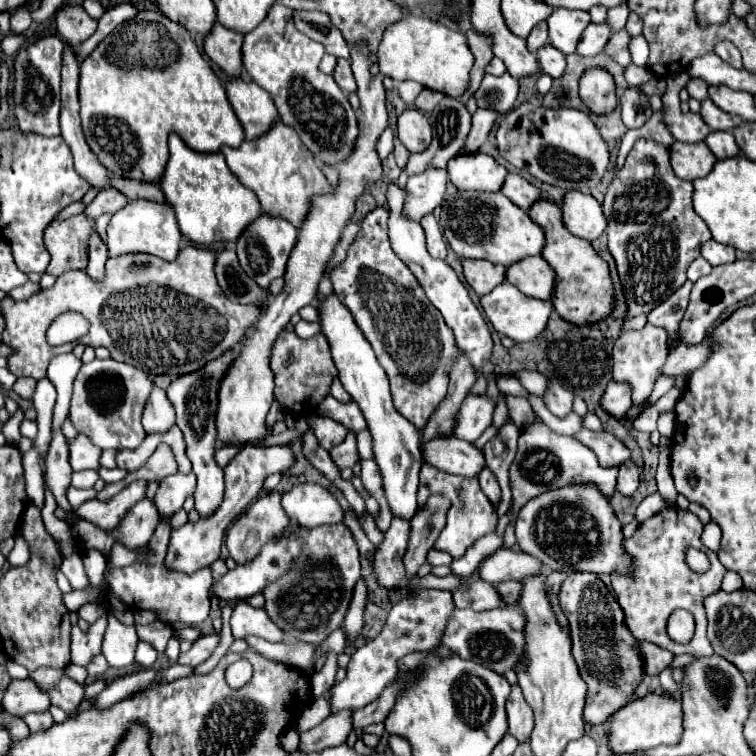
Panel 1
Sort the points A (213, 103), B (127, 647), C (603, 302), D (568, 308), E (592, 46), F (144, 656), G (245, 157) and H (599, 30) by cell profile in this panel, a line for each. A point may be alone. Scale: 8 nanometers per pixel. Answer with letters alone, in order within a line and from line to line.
A
B
C D
E H
F
G

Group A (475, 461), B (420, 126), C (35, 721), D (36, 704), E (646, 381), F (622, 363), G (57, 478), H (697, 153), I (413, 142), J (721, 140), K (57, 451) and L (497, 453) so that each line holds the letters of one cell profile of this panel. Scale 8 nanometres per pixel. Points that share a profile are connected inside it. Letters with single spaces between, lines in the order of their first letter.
A
B I
C
D
E F
G K
H
J
L

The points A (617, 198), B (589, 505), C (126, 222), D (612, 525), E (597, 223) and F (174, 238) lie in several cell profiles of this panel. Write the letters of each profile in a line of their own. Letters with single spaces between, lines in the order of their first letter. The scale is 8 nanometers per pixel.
A
B D
C F
E

